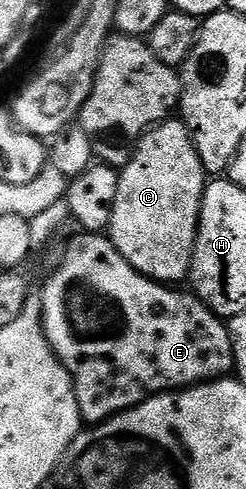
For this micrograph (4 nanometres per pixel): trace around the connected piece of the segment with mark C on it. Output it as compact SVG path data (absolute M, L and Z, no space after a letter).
M169 117L144 132L132 152L132 160L119 172L118 197L114 201L114 213L110 238L112 244L126 257L135 271L165 285L176 285L179 279L187 280L192 269L192 254L196 248L196 230L200 224L200 202L206 186L206 172L192 144L188 127L179 118Z

